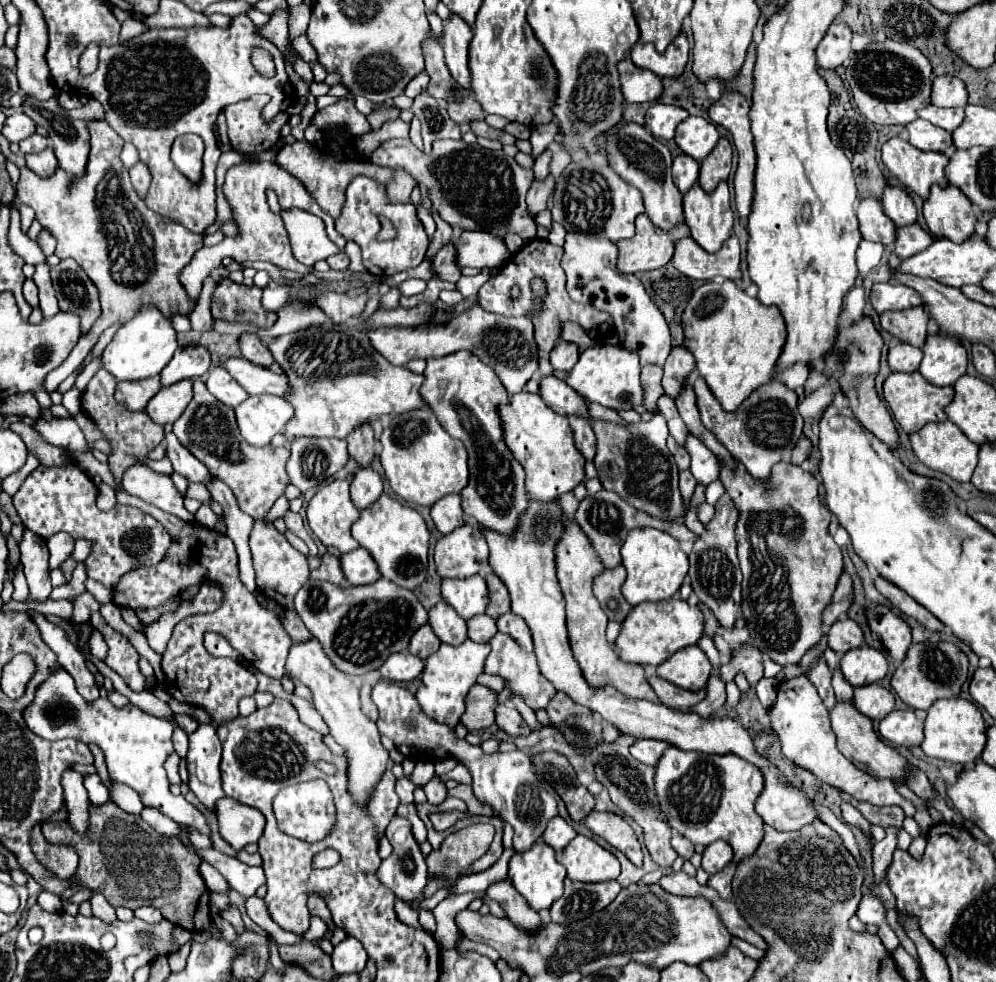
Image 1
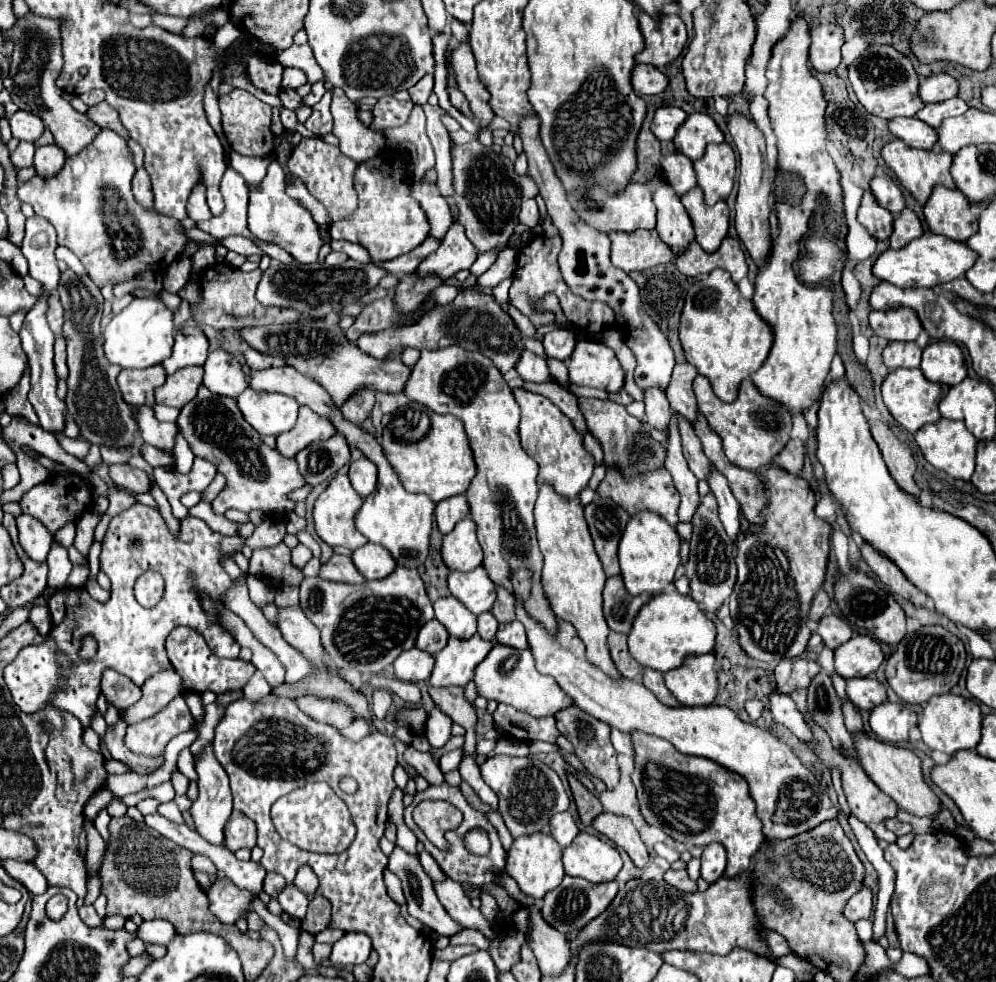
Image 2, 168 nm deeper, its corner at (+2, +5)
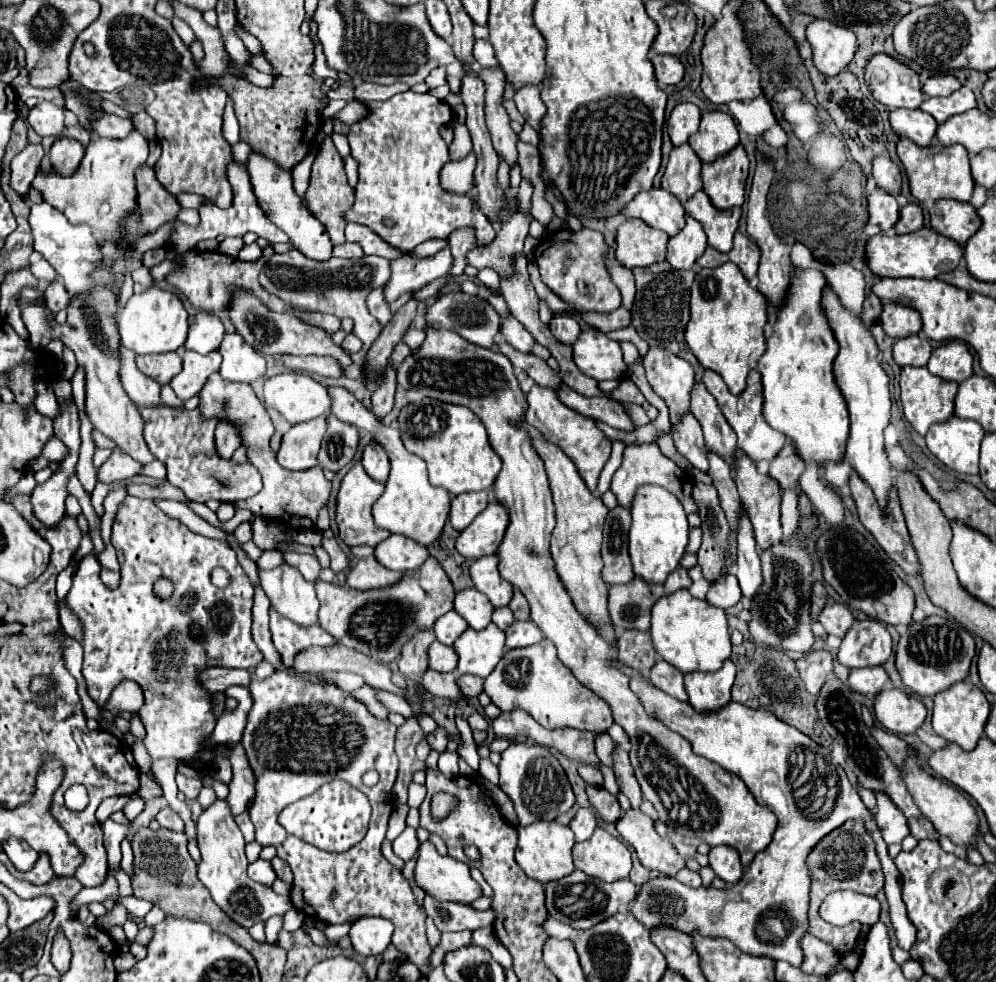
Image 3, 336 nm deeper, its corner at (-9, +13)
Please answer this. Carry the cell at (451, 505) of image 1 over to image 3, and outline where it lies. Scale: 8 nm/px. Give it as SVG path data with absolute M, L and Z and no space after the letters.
M484 491L480 493L464 493L452 499L452 509L450 509L450 523L454 529L462 531L468 527L478 513L482 513L488 505L488 497Z

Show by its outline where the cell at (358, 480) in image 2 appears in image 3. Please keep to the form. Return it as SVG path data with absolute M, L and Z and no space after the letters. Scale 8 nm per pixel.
M372 441L366 445L364 455L362 455L362 465L372 479L386 483L388 473L390 473L390 459L386 455L386 449L378 441Z

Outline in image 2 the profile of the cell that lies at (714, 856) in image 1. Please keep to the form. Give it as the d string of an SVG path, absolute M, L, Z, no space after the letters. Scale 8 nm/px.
M709 843L701 855L701 877L707 883L717 881L725 871L725 847L721 843Z

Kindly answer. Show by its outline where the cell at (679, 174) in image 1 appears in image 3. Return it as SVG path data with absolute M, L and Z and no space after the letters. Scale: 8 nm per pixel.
M688 143L672 149L670 161L666 165L666 173L662 177L662 187L672 195L676 195L680 203L688 201L696 191L702 189L700 167L702 163Z

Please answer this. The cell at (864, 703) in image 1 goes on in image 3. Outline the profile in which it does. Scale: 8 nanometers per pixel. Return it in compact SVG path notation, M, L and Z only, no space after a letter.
M868 667L868 669L852 669L848 677L848 687L866 697L874 697L888 683L888 675L884 667Z

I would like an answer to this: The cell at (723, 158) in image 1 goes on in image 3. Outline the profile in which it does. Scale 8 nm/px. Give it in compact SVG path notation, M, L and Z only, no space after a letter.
M742 145L734 147L726 157L702 165L704 193L710 197L716 209L724 211L744 203L748 165L750 161Z

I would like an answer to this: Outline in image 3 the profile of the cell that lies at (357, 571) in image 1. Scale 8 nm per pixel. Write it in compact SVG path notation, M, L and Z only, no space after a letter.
M390 535L388 541L382 541L376 547L374 555L384 567L392 571L418 569L430 557L426 545L420 545L404 535Z

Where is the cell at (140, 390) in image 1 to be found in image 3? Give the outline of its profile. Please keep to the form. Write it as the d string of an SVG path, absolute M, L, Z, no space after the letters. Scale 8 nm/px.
M176 351L158 353L158 355L140 355L136 363L140 365L142 373L148 373L148 377L160 381L160 385L170 383L170 379L182 369L182 359Z

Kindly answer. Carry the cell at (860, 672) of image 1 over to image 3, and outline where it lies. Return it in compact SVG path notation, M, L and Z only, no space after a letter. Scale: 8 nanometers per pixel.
M876 619L854 621L838 649L838 661L850 669L886 663L892 653L892 639Z

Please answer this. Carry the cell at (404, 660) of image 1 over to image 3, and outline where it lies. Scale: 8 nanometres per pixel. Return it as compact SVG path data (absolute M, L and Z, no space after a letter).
M434 641L428 649L428 661L434 671L452 673L458 665L458 653L454 651L454 647L448 647L448 645L442 645L440 641Z

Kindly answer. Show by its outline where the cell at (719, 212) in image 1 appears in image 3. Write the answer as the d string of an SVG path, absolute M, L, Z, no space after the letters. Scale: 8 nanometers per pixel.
M698 191L692 199L684 203L686 215L702 223L706 235L708 235L708 245L718 249L718 251L730 251L732 249L732 237L738 229L740 221L740 207L720 211L716 209L708 195L704 191Z

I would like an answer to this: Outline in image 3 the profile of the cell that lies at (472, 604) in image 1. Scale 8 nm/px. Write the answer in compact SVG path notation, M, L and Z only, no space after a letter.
M498 555L480 557L472 563L470 575L474 581L474 587L484 593L494 607L504 607L512 599L512 585L504 581L498 573Z

